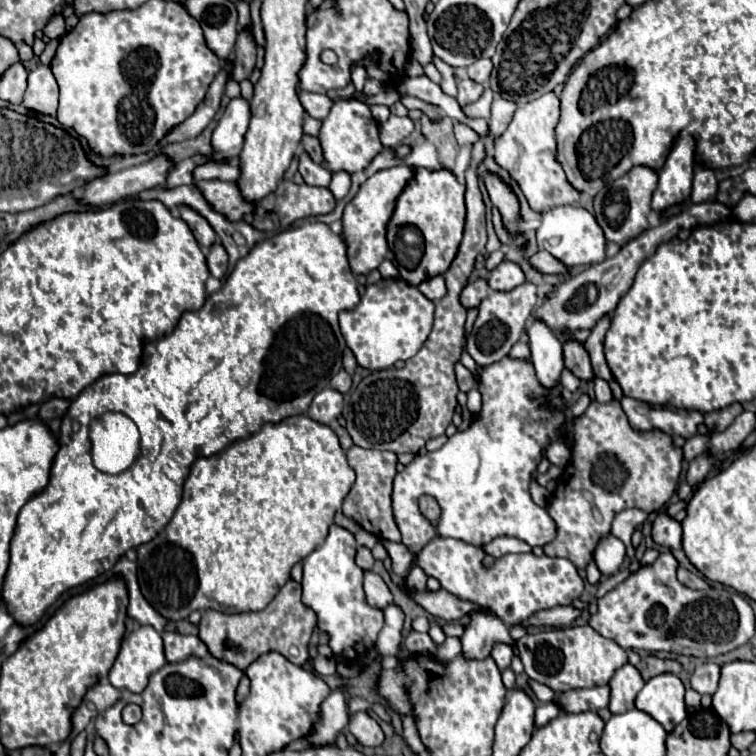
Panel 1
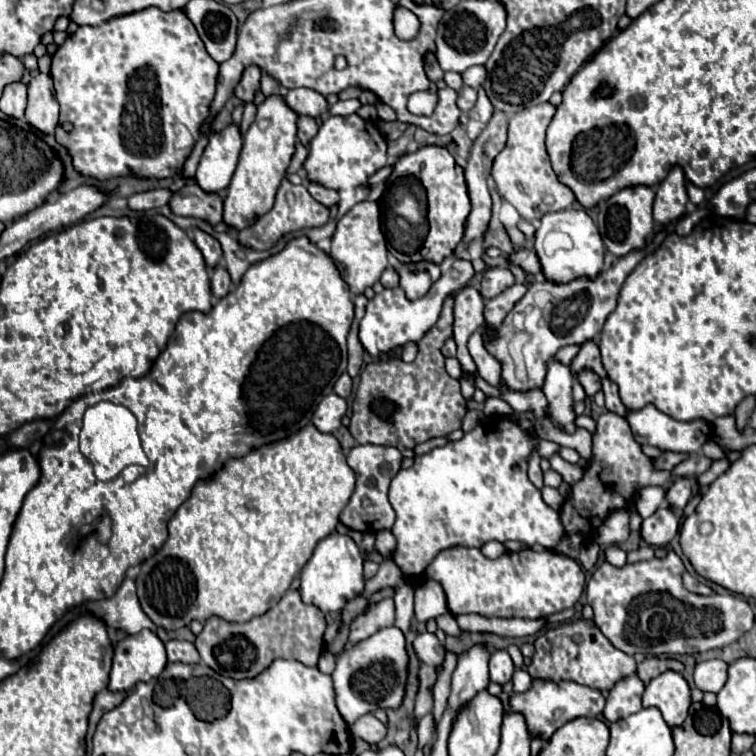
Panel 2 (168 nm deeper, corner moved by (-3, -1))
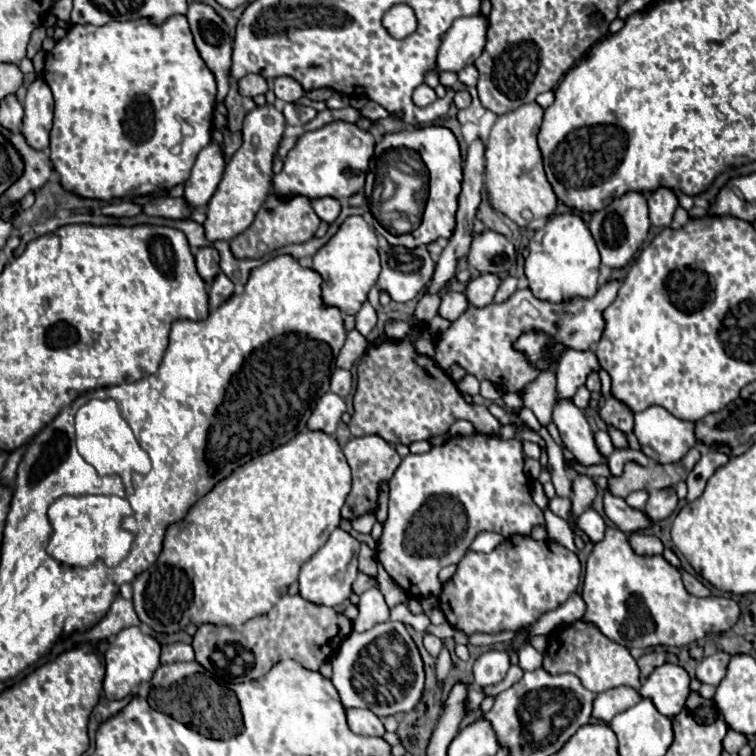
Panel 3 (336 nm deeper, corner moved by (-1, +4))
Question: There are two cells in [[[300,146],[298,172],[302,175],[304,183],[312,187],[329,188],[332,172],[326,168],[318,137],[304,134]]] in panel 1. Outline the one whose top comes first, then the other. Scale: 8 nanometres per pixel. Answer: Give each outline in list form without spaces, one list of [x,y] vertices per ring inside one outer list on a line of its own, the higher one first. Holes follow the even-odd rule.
[[[304,134],[301,139],[300,146],[301,146],[301,151],[307,153],[307,155],[309,155],[309,158],[312,159],[312,161],[315,164],[321,164],[321,166],[326,166],[322,157],[322,150],[320,147],[320,142],[318,137]]]
[[[301,151],[299,156],[298,172],[302,175],[304,183],[312,187],[329,188],[332,172],[326,166],[315,164],[304,151]]]

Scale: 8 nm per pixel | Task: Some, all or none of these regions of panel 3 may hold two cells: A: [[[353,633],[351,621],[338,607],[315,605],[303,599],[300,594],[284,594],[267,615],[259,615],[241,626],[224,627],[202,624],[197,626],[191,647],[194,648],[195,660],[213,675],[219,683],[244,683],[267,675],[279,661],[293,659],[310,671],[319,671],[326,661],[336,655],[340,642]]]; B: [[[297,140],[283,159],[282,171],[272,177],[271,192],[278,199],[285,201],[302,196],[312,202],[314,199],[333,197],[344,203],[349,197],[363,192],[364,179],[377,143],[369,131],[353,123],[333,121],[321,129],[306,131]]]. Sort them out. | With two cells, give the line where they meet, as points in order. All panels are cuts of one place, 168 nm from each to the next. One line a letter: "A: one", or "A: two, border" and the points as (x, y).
A: one
B: one

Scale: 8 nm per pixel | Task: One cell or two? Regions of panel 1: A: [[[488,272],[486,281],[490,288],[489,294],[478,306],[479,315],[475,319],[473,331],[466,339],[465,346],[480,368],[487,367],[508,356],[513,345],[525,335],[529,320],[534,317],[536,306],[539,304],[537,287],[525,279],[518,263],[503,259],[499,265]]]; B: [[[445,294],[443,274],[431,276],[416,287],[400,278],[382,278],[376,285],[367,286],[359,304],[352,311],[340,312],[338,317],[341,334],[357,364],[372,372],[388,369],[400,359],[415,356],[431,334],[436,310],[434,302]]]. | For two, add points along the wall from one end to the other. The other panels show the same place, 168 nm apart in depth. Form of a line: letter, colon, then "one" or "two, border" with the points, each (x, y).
A: two, border (526, 281), (509, 290), (490, 290)
B: two, border (416, 286), (428, 298), (434, 301)

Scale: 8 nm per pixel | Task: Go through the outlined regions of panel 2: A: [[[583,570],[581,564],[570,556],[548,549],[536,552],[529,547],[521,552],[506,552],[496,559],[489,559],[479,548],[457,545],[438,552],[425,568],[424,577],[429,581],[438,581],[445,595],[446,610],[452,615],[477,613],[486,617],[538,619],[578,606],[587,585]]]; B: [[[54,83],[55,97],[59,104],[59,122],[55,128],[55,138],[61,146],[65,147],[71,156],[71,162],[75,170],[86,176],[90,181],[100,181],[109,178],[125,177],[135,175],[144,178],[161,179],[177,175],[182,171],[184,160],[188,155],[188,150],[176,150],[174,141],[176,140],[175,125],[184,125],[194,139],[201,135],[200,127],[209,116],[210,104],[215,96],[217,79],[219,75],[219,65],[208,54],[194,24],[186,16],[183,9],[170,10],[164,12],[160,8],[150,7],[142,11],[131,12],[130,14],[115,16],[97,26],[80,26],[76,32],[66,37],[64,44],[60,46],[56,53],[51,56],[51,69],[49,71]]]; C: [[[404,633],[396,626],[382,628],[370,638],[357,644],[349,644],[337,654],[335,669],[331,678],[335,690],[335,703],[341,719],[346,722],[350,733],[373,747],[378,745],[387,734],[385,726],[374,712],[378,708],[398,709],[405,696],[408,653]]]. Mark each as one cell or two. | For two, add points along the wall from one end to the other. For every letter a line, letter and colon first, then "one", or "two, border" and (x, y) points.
A: one
B: one
C: two, border (373, 713), (364, 713), (350, 728)

